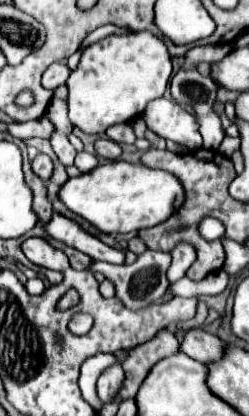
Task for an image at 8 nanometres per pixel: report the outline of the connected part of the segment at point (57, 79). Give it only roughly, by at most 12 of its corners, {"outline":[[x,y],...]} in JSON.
{"outline":[[65,61],[53,63],[43,73],[43,87],[65,85],[69,67]]}

